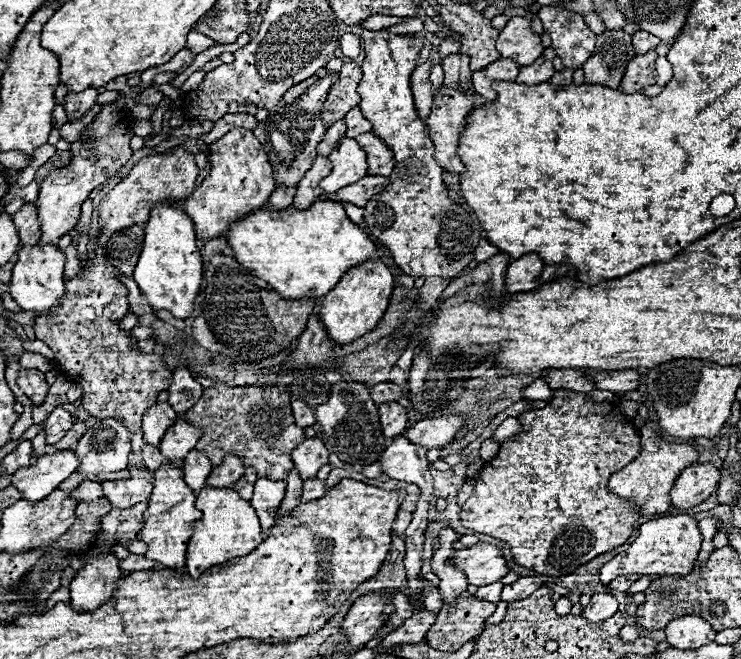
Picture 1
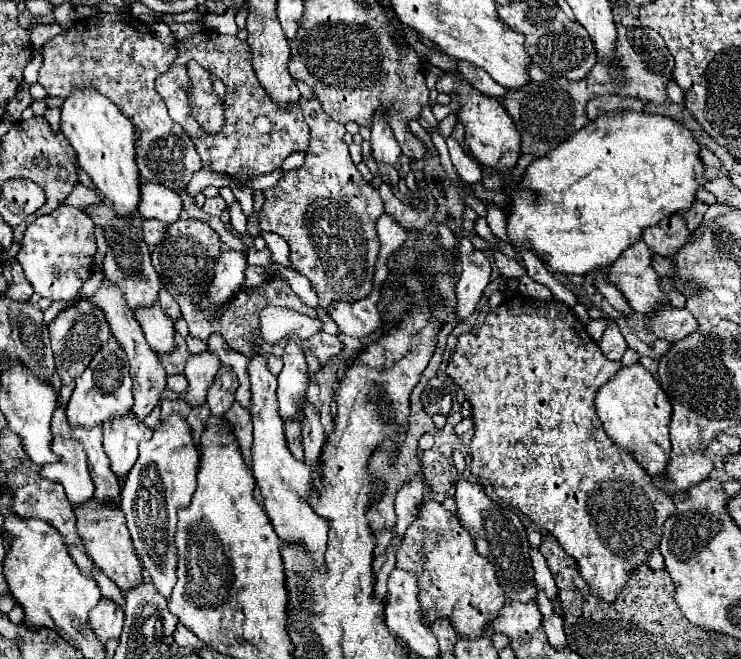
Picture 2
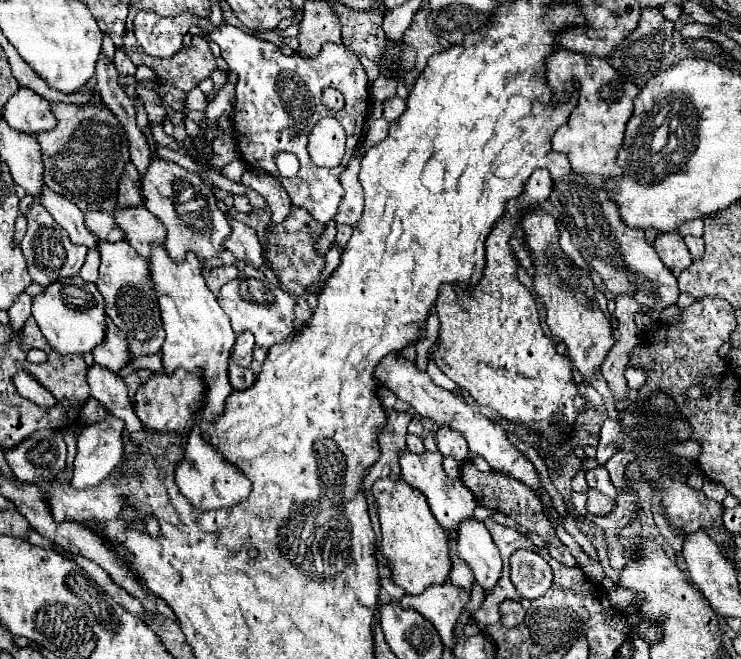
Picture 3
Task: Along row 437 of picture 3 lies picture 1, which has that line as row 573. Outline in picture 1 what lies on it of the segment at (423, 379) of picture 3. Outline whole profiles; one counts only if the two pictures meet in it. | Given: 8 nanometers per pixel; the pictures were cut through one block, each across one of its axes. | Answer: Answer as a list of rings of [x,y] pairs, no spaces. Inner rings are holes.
[[[476,544],[472,548],[456,550],[452,562],[466,574],[468,582],[478,588],[498,582],[508,574],[506,560],[494,544]]]

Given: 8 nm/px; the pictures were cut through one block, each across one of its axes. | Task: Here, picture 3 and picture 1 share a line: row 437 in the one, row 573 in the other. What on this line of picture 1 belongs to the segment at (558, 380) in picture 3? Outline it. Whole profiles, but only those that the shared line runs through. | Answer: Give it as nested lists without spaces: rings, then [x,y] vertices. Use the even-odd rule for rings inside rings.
[[[556,390],[544,408],[524,412],[518,420],[522,432],[506,440],[496,458],[484,464],[476,476],[472,496],[462,506],[460,520],[462,526],[478,534],[506,542],[518,566],[560,578],[572,574],[596,556],[622,546],[630,538],[640,514],[632,502],[608,492],[608,480],[640,454],[640,436],[616,404],[596,404],[586,394],[570,390]]]

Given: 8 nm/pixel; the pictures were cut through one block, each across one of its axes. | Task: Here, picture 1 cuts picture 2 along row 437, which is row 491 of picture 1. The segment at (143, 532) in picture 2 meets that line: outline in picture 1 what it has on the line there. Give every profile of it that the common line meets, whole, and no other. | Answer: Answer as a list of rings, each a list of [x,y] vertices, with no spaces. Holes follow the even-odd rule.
[[[164,464],[158,470],[154,470],[154,490],[148,498],[148,510],[144,512],[144,528],[140,532],[140,538],[148,544],[146,558],[156,560],[164,568],[170,570],[182,570],[186,564],[186,544],[190,540],[190,534],[194,532],[194,522],[202,518],[202,512],[196,508],[196,496],[186,486],[182,470],[178,470],[174,464]]]

